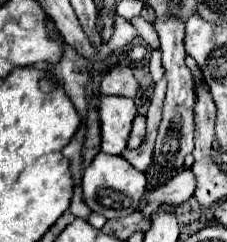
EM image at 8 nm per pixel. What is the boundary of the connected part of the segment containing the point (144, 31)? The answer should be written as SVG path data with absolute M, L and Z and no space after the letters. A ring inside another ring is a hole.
M135 17L135 19L131 19L131 23L141 31L141 39L143 39L149 47L159 49L159 37L155 35L155 27L153 27L151 23L147 23L143 17Z

